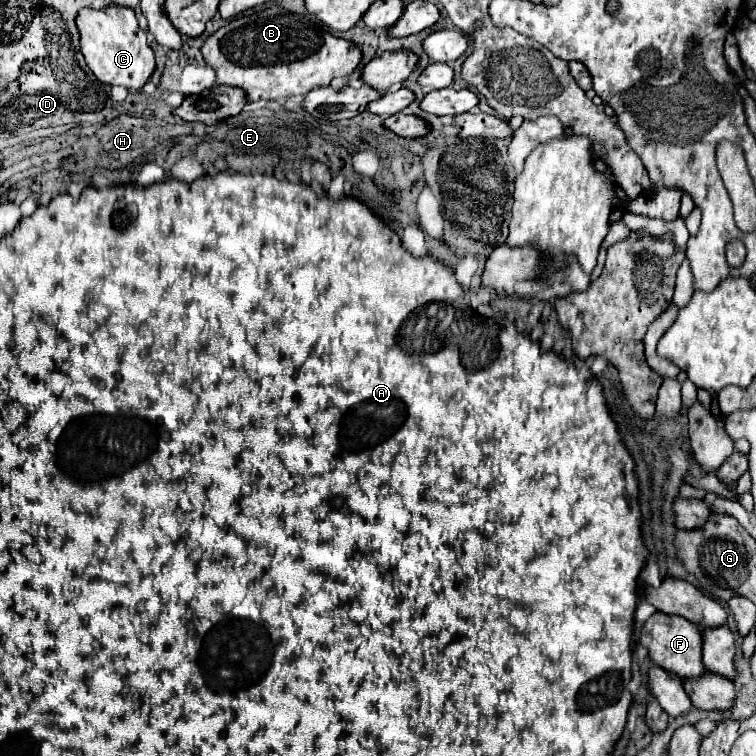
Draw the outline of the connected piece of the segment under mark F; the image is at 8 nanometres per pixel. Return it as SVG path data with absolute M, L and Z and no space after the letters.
M656 612L642 628L640 644L650 650L650 660L660 668L680 676L680 678L700 678L706 674L706 666L702 662L702 632L698 626L682 620L682 616L668 616Z

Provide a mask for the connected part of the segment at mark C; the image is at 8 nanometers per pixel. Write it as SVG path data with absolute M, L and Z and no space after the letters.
M108 6L102 10L84 8L76 18L80 30L80 46L82 54L96 74L96 78L104 84L118 84L128 90L140 90L156 70L154 52L146 42L146 34L138 28L138 20L134 10L124 6Z

